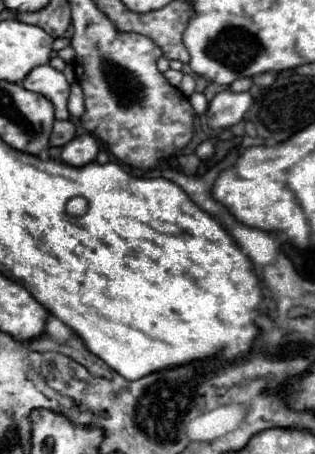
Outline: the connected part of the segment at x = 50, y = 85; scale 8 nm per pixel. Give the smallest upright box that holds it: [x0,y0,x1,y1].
[21,65,69,119]

